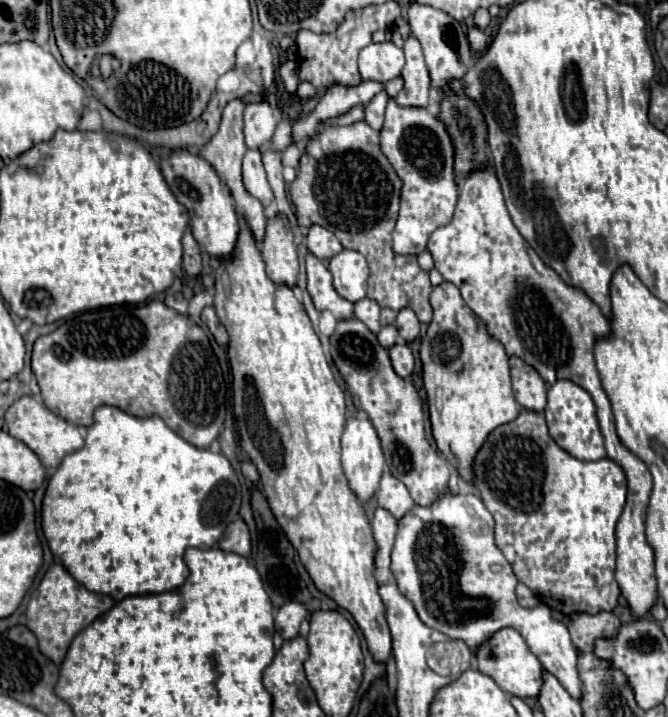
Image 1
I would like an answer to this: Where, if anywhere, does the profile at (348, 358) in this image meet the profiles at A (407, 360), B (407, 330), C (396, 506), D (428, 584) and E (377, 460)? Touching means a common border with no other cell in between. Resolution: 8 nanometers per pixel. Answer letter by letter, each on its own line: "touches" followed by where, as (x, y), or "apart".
A: touches (394, 369)
B: apart
C: touches (405, 486)
D: touches (432, 503)
E: touches (378, 438)

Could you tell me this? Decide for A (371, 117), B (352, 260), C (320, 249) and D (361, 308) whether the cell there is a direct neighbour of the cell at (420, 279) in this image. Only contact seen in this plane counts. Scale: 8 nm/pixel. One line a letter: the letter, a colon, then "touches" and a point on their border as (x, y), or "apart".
A: touches (370, 126)
B: touches (366, 263)
C: touches (330, 231)
D: touches (374, 301)

